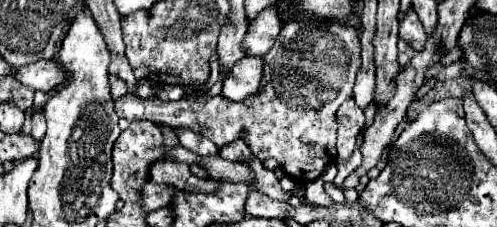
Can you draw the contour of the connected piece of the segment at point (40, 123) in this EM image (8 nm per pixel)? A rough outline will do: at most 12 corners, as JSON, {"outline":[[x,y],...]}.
{"outline":[[39,111],[31,115],[33,139],[45,135],[45,117]]}

